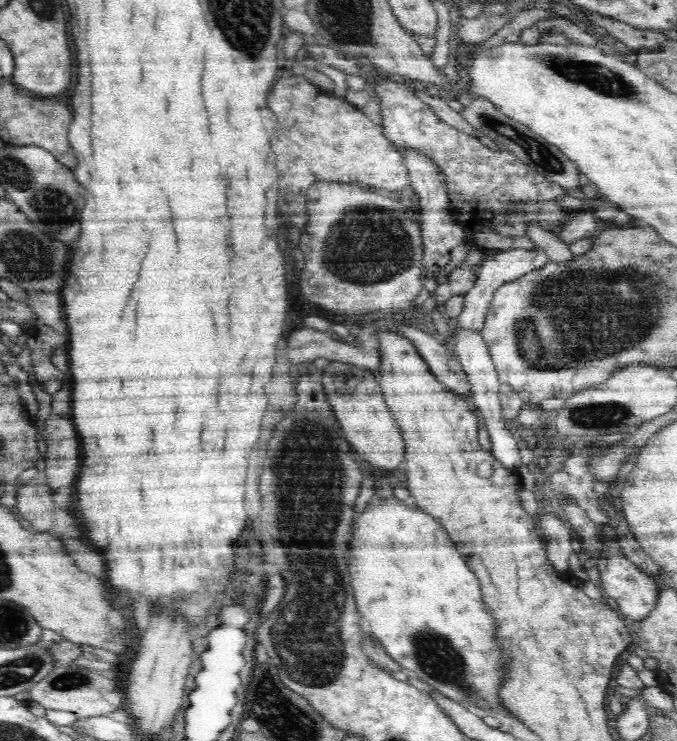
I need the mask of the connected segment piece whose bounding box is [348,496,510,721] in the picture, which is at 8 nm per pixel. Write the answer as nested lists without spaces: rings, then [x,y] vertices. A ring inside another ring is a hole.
[[[394,496],[389,499],[374,500],[368,506],[368,510],[362,516],[358,516],[358,520],[354,520],[348,570],[352,574],[352,586],[354,586],[358,610],[368,620],[372,634],[378,638],[378,645],[382,646],[388,655],[398,662],[402,668],[411,670],[413,676],[424,680],[426,684],[430,684],[436,692],[440,692],[440,695],[456,703],[477,706],[477,708],[484,710],[493,710],[493,712],[498,713],[498,718],[503,717],[503,721],[507,721],[507,716],[510,716],[510,714],[508,714],[508,710],[504,710],[504,706],[500,706],[501,698],[496,698],[496,690],[500,690],[500,678],[504,678],[504,654],[500,654],[500,646],[496,646],[496,638],[492,638],[492,630],[496,630],[496,626],[492,626],[492,618],[488,618],[488,610],[484,610],[484,600],[480,598],[480,584],[478,584],[476,576],[468,570],[462,556],[456,552],[454,544],[450,542],[450,538],[448,538],[448,534],[446,534],[446,530],[442,528],[440,522],[436,522],[432,516],[426,516],[420,510],[408,508],[404,501],[394,500]]]

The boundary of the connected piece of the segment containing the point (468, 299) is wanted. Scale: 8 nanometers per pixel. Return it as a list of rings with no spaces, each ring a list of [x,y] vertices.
[[[534,247],[530,250],[515,248],[487,255],[480,268],[476,271],[477,278],[474,286],[464,295],[463,309],[460,315],[457,316],[458,326],[463,326],[464,330],[481,331],[489,302],[496,289],[505,282],[520,278],[527,272],[542,268],[546,263],[548,263],[548,254],[544,253],[544,249],[540,247]]]

